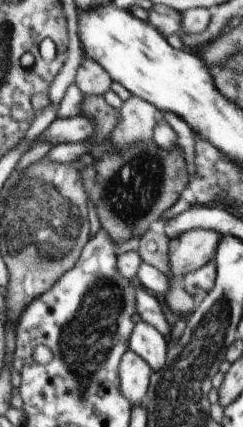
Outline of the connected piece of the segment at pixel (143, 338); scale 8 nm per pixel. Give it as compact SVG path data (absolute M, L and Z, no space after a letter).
M141 320L131 329L129 349L147 363L151 372L166 365L167 347L161 333L146 322Z

